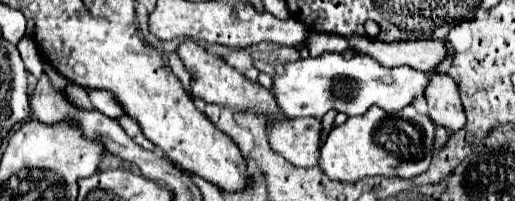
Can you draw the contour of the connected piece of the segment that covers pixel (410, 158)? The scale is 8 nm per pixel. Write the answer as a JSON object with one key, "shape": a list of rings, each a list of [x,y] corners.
{"shape":[[[414,106],[388,114],[370,108],[364,116],[348,118],[342,126],[334,126],[320,150],[320,168],[330,180],[356,182],[366,176],[398,176],[414,178],[428,170],[434,152],[434,122],[428,114],[420,114]]]}

